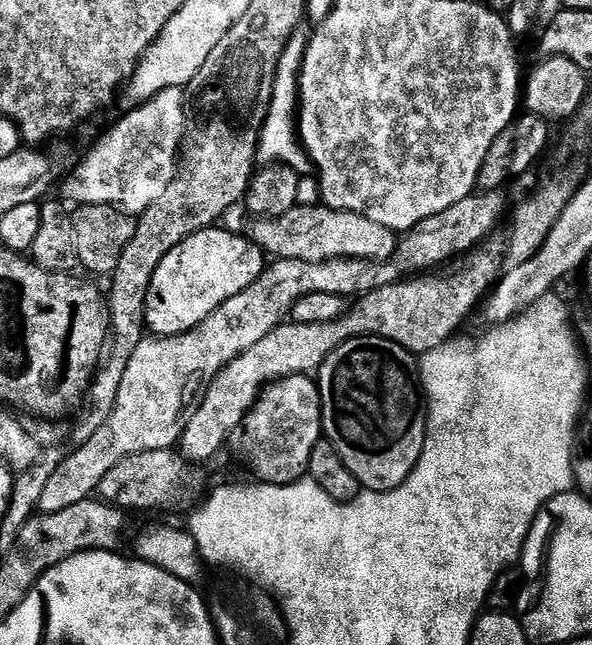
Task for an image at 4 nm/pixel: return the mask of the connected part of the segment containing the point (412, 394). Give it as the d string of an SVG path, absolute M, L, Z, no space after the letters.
M359 336L342 342L318 373L322 432L338 450L342 462L358 478L361 489L370 492L389 492L414 470L422 454L428 429L428 410L420 387L420 366L417 357L402 346L381 336Z

